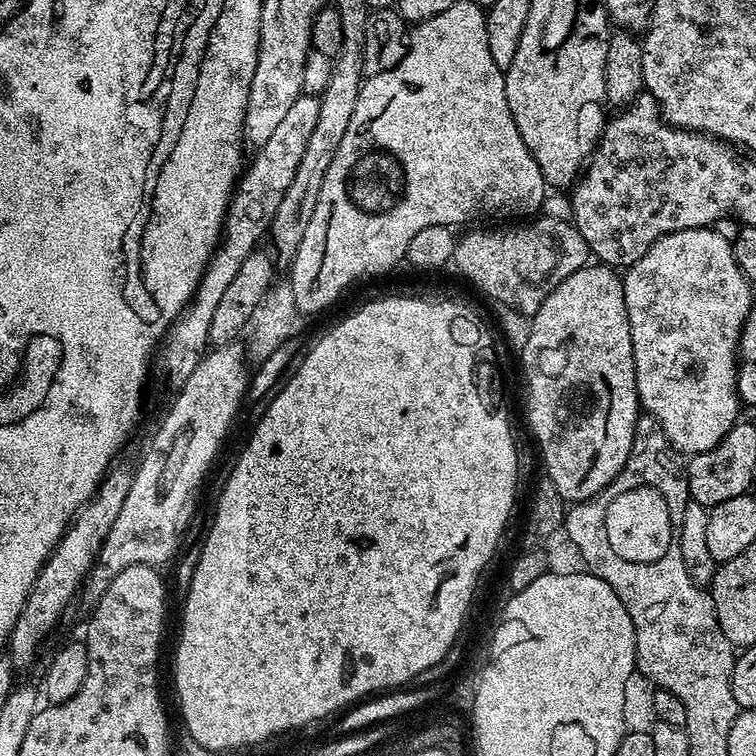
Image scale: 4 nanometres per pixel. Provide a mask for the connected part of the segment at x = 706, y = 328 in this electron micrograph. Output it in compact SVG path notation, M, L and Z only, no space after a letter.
M709 226L666 234L622 276L640 407L656 419L677 453L688 452L689 457L718 446L741 419L742 401L736 393L738 349L740 332L754 308L754 293L738 266L733 241L716 230Z

